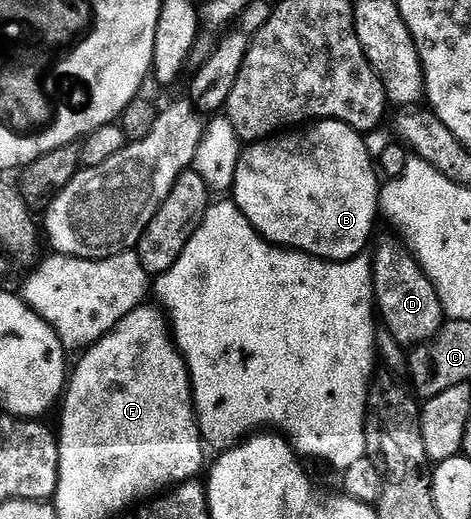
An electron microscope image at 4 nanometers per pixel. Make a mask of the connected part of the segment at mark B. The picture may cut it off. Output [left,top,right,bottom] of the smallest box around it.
[232,119,380,261]

